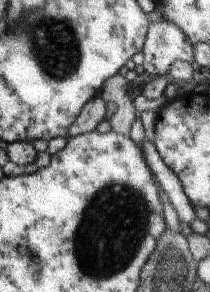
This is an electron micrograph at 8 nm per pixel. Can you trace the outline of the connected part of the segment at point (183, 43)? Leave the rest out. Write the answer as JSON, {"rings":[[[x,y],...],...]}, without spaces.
{"rings":[[[153,19],[147,40],[143,44],[143,69],[152,78],[168,75],[173,62],[183,60],[194,65],[193,46],[187,40],[185,32],[167,22],[167,20]]]}

